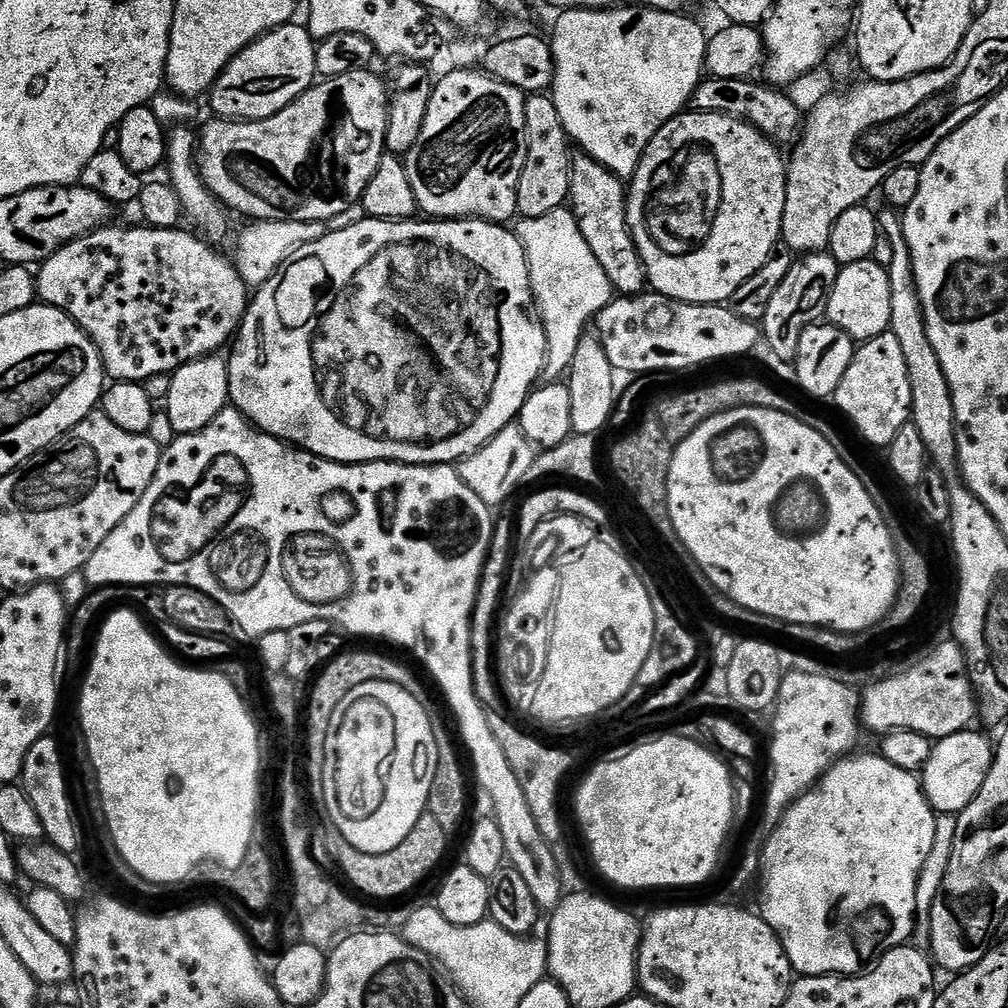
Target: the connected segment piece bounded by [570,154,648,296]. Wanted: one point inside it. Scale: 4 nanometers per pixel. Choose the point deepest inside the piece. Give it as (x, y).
(599, 200)

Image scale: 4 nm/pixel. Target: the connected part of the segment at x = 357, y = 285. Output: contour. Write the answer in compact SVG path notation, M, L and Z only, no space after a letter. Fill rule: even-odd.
M368 216L363 219L364 220L356 220L353 224L348 224L345 228L338 229L337 232L331 232L331 230L325 231L324 236L318 238L318 242L310 242L306 246L299 248L297 252L295 252L295 254L293 254L293 256L291 256L291 258L261 286L261 288L255 289L248 306L248 313L244 315L244 321L241 322L240 330L236 333L234 343L231 345L231 348L233 347L232 356L229 355L227 357L228 399L231 407L237 408L238 411L252 423L253 428L270 434L274 438L283 440L285 444L291 444L297 448L302 448L304 451L314 454L315 456L320 456L324 460L329 460L330 462L338 462L339 464L373 464L375 460L391 460L394 464L455 465L468 456L473 456L478 450L482 450L482 446L489 444L500 431L509 427L509 425L519 417L522 406L526 402L526 398L532 395L534 389L537 387L538 381L544 375L544 363L548 357L546 330L544 329L543 322L540 321L540 314L536 310L536 300L532 297L530 270L526 262L524 247L522 246L519 236L516 235L511 227L503 224L495 224L489 220L473 220L471 218L462 220L442 220L439 218L383 220L382 218L374 218L373 216Z

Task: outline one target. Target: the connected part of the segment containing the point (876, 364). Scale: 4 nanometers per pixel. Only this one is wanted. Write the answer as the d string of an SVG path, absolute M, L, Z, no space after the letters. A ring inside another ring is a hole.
M891 330L878 334L878 338L865 340L857 347L838 386L834 403L848 415L849 422L860 431L861 438L880 450L887 449L888 444L894 442L894 434L910 422L910 374L906 374L906 357Z

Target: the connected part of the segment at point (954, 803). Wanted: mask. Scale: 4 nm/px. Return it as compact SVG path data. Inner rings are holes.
M965 730L955 732L932 745L930 762L922 770L924 797L930 802L933 812L946 816L956 816L982 790L986 778L992 769L992 759L996 757L993 741L988 741L980 732Z

